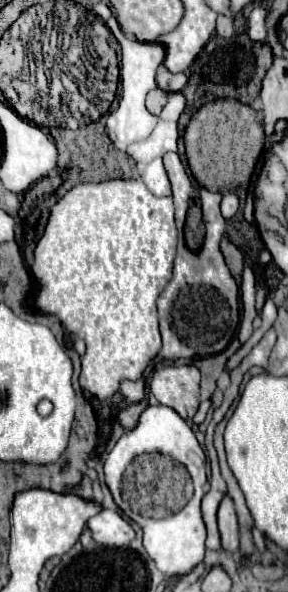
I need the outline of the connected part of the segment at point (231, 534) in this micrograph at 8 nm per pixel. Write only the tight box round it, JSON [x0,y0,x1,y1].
[219,495,239,553]

